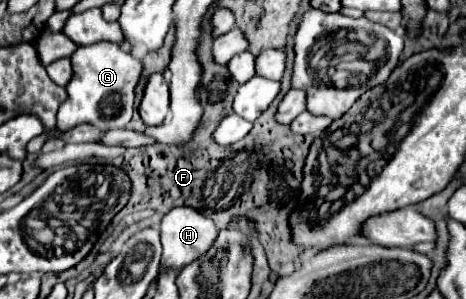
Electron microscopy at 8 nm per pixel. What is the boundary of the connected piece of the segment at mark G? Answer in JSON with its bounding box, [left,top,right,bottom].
[57,41,143,131]

